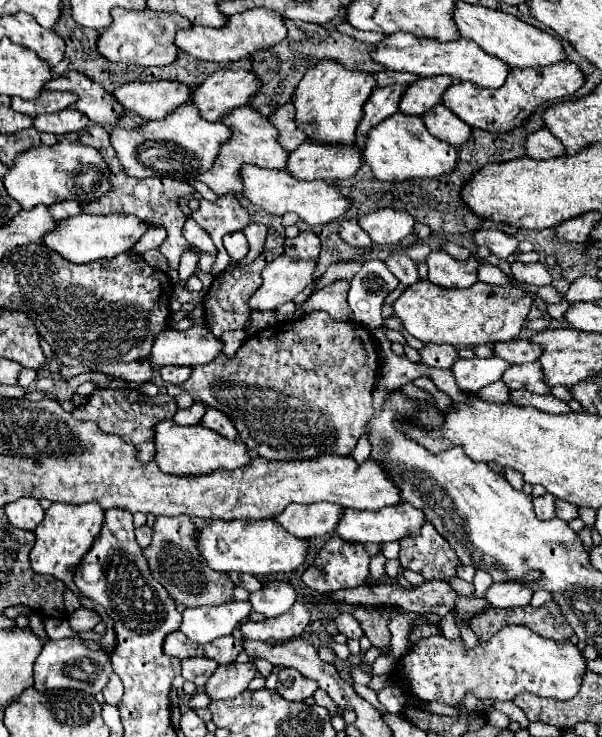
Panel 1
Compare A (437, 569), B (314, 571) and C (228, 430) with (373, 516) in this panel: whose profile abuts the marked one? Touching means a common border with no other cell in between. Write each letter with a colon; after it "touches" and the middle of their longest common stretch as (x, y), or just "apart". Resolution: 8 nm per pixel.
A: touches (413, 534)
B: touches (349, 541)
C: apart

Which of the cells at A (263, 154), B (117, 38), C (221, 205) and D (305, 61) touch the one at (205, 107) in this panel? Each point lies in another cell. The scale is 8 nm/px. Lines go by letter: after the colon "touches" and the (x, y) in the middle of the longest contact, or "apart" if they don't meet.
A: touches (232, 110)
B: apart
C: apart
D: touches (259, 84)

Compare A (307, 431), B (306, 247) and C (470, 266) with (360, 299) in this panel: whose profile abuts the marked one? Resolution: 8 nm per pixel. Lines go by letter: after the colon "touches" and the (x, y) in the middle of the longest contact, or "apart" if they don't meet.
A: touches (361, 324)
B: apart
C: apart

